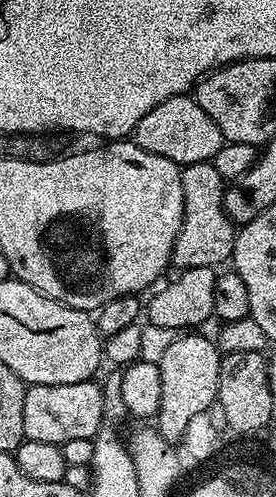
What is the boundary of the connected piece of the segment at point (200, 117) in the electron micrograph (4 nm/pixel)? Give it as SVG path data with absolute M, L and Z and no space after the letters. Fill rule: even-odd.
M192 95L171 97L166 99L166 103L158 103L154 111L142 115L136 124L134 140L138 147L154 155L162 155L162 159L170 159L181 167L211 161L226 143L218 123L214 123L214 119L210 119L210 115L198 107Z

